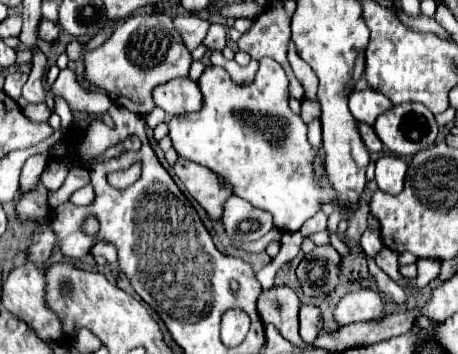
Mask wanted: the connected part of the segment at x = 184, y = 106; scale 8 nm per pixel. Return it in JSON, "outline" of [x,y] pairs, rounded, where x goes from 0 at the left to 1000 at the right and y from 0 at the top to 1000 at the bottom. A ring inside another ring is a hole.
{"outline":[[[384,220],[349,237],[332,254],[332,271],[341,299],[362,311],[371,328],[428,316],[441,299],[432,237],[415,220]]]}

